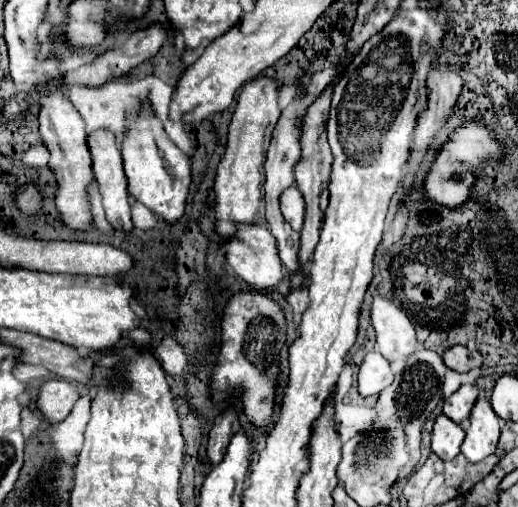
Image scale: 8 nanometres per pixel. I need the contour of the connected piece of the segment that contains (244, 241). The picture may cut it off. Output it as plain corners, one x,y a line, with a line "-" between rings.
243,225
243,229
235,233
235,241
227,245
227,263
243,281
247,281
257,289
275,287
283,279
283,263
277,253
277,243
267,227

